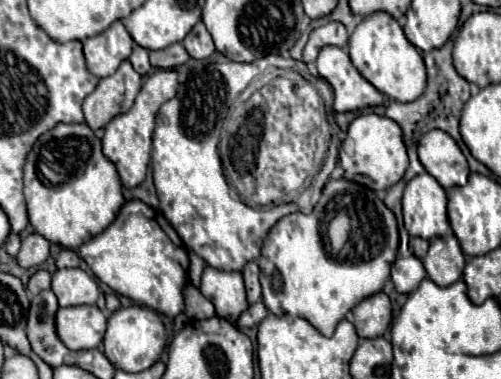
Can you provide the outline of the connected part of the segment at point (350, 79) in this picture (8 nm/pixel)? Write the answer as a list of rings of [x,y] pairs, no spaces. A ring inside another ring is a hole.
[[[324,47],[316,67],[320,77],[326,77],[334,89],[334,109],[338,113],[376,107],[384,101],[384,95],[358,73],[348,53],[340,47]]]

